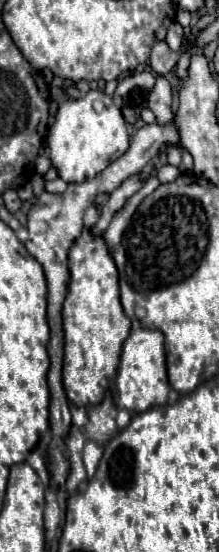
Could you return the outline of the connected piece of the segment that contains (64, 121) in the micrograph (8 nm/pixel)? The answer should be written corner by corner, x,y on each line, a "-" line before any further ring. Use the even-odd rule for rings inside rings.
89,91
83,99
63,101
47,137
49,159
65,183
83,183
99,175
111,161
119,159
129,147
127,123
111,97

